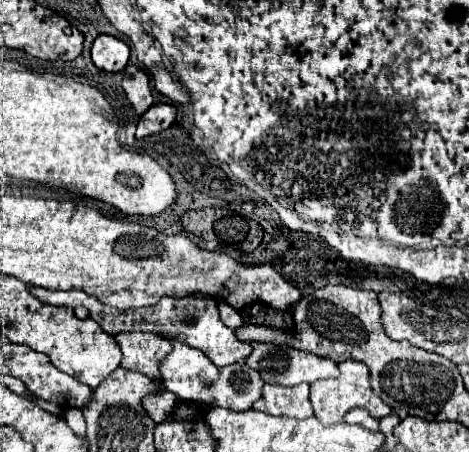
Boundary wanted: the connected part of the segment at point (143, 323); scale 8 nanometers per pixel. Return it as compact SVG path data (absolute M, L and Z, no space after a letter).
M28 284L28 290L36 294L42 302L50 302L56 306L86 306L90 310L90 318L96 320L104 332L108 334L120 334L120 332L132 332L132 330L148 330L154 334L172 334L176 340L202 350L216 366L228 366L234 362L244 362L248 354L252 352L252 346L246 342L240 342L228 326L222 324L218 314L218 304L214 298L162 298L158 304L148 308L132 308L132 310L118 310L110 308L102 302L98 302L94 296L84 294L82 290L68 290L68 292L52 292L38 286Z

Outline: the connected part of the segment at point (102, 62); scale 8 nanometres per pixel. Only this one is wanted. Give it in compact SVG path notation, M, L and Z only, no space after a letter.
M100 34L94 40L92 46L92 62L106 72L120 72L126 68L128 64L128 56L130 56L130 48L126 42L108 36L108 34Z

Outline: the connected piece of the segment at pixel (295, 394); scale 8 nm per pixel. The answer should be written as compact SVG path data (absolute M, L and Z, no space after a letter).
M264 384L262 396L258 402L252 404L252 408L268 412L272 416L288 416L288 418L310 418L314 416L310 398L308 398L310 384L298 384L298 386L278 386L278 384Z

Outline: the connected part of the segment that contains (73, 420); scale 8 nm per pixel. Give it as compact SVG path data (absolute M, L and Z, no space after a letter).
M68 408L68 410L64 410L64 418L66 418L68 426L70 426L76 434L84 436L86 424L84 424L84 416L82 416L82 410L80 410L80 408Z

